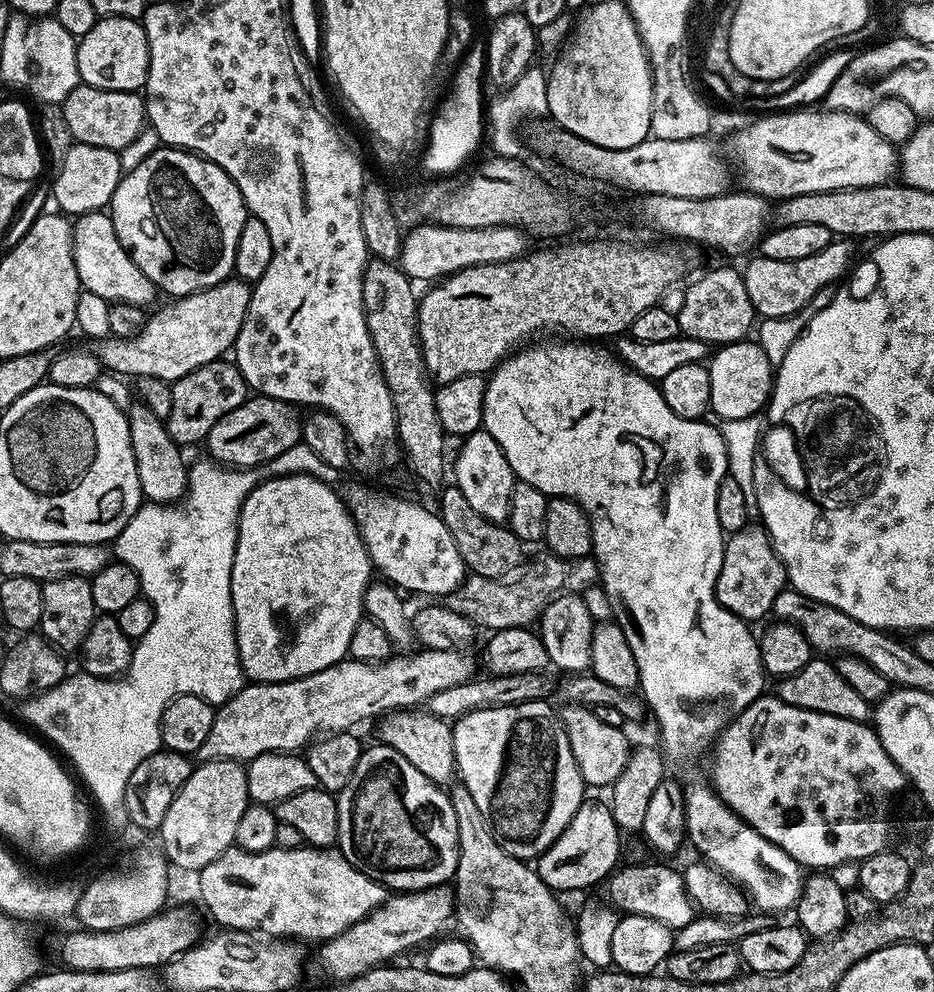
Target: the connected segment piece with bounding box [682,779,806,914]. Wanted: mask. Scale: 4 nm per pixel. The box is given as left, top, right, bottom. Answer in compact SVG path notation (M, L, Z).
M707 779L683 781L682 791L687 843L693 844L704 855L701 857L723 876L740 885L761 913L784 912L787 908L789 911L800 897L806 879L802 865L734 814Z

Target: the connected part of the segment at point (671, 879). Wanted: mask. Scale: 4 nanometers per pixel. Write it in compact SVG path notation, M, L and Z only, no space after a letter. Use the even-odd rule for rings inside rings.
M656 863L660 864L632 864L629 868L613 871L606 884L608 896L612 899L611 907L630 916L654 918L673 930L686 926L686 922L693 918L694 905L688 897L683 875L668 865L671 863Z

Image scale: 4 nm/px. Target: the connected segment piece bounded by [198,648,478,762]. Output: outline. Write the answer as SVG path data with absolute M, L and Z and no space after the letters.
M424 648L413 656L399 656L393 654L382 664L367 664L361 660L345 658L339 660L321 672L303 676L297 680L274 682L273 684L245 683L244 687L216 708L214 726L202 742L198 753L201 761L206 760L238 760L247 762L258 758L258 754L267 752L299 753L301 749L317 739L318 734L347 732L355 729L355 724L368 720L371 716L383 717L389 712L397 710L412 710L423 705L438 690L446 690L450 686L458 686L462 682L473 679L478 664L471 660L464 650L451 648L450 650L434 650Z

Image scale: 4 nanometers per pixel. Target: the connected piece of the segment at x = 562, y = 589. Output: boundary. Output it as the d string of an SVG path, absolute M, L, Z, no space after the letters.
M543 554L537 560L529 559L511 578L495 580L471 574L465 575L464 583L447 597L450 610L458 610L470 618L481 629L490 628L493 633L512 627L527 628L535 625L546 610L546 606L556 596L583 594L589 586L597 583L598 565L592 556L582 558L562 558Z

